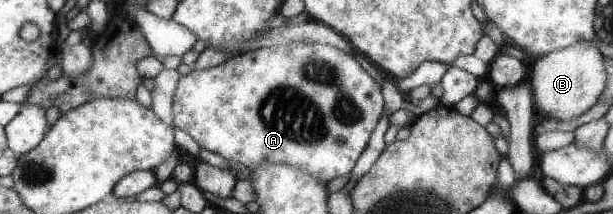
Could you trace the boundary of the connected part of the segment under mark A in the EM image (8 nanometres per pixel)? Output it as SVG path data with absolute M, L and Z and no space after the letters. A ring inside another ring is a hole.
M296 41L285 45L274 45L249 50L240 56L229 58L219 65L190 71L187 75L181 76L178 81L173 100L173 126L186 131L203 149L218 153L228 161L241 163L247 168L256 168L262 164L289 164L315 176L318 180L329 183L335 177L347 175L361 153L365 151L369 137L379 123L379 117L383 115L383 93L380 83L377 83L367 71L357 62L357 59L350 53L345 53L332 45L320 44L308 41Z

